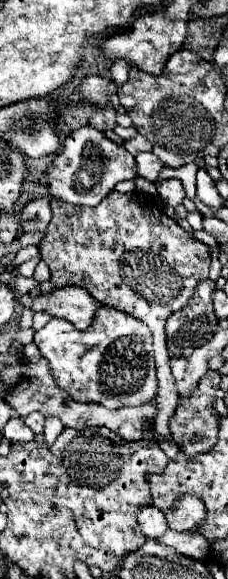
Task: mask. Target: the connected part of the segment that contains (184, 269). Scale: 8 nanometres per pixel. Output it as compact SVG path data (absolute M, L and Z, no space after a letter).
M108 193L106 201L102 205L96 205L94 209L82 209L78 205L66 205L66 201L50 201L52 207L52 221L46 229L44 239L40 241L40 257L50 267L50 283L60 289L66 285L78 285L88 289L88 293L98 299L106 307L120 309L124 313L130 313L132 317L140 319L148 325L154 341L154 359L156 359L156 375L158 375L158 417L154 419L154 441L170 441L170 427L168 421L174 415L178 405L178 395L174 389L174 381L170 375L168 365L168 349L166 349L166 319L182 309L196 285L204 279L208 279L210 269L210 249L202 241L190 237L172 217L168 217L162 209L158 209L154 203L150 203L146 197L140 197L136 193Z

